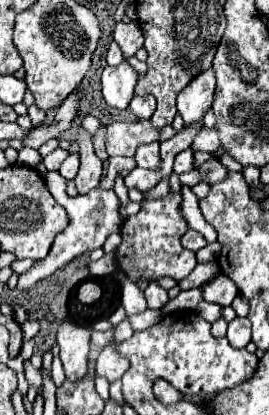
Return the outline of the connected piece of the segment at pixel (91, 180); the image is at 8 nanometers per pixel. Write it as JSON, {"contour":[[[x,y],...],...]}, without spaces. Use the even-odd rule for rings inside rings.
{"contour":[[[78,126],[78,152],[80,152],[80,170],[74,178],[76,188],[80,194],[88,194],[92,188],[100,184],[102,176],[102,160],[94,154],[92,136],[84,126]]]}

